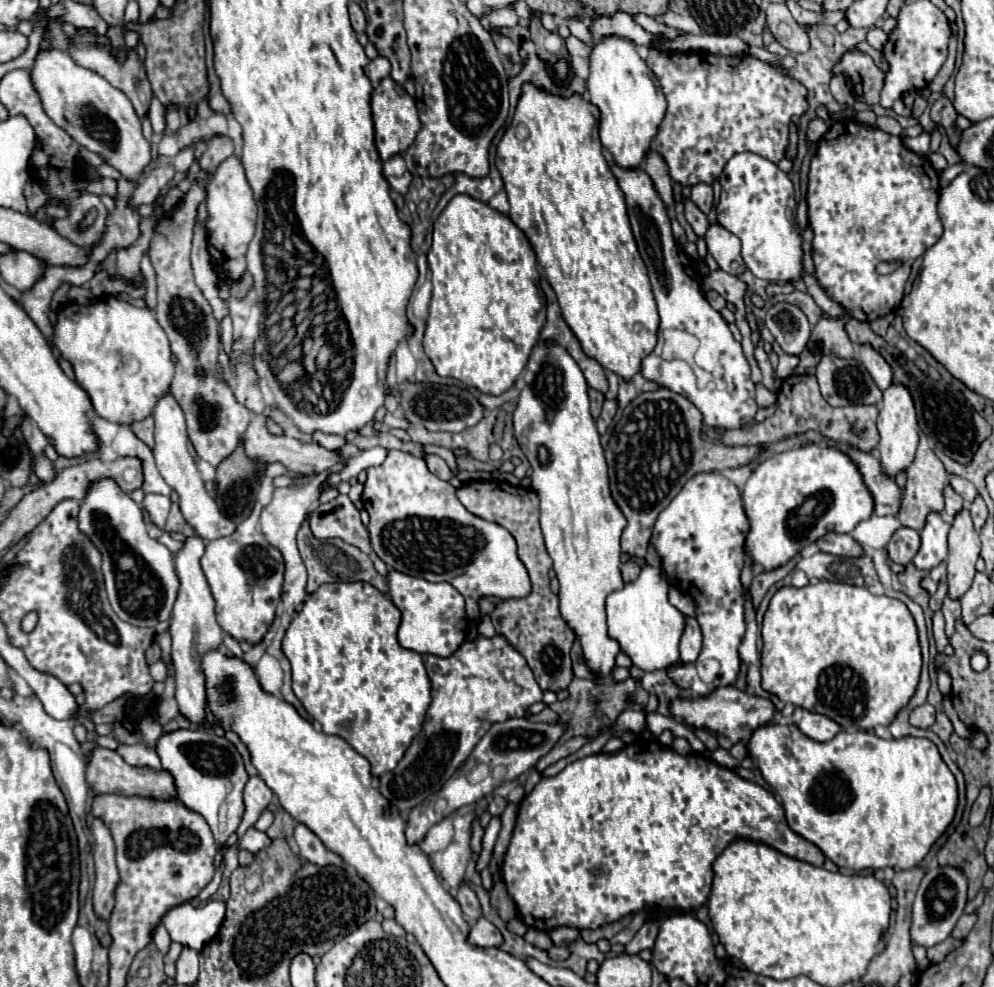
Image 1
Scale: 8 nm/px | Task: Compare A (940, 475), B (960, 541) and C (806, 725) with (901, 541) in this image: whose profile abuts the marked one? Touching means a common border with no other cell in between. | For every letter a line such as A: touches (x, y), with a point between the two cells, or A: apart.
A: touches (910, 527)
B: apart
C: apart

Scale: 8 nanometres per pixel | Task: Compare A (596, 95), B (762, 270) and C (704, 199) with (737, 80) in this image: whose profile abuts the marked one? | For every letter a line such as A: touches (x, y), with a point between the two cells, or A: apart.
A: touches (664, 97)
B: touches (746, 151)
C: touches (699, 183)

